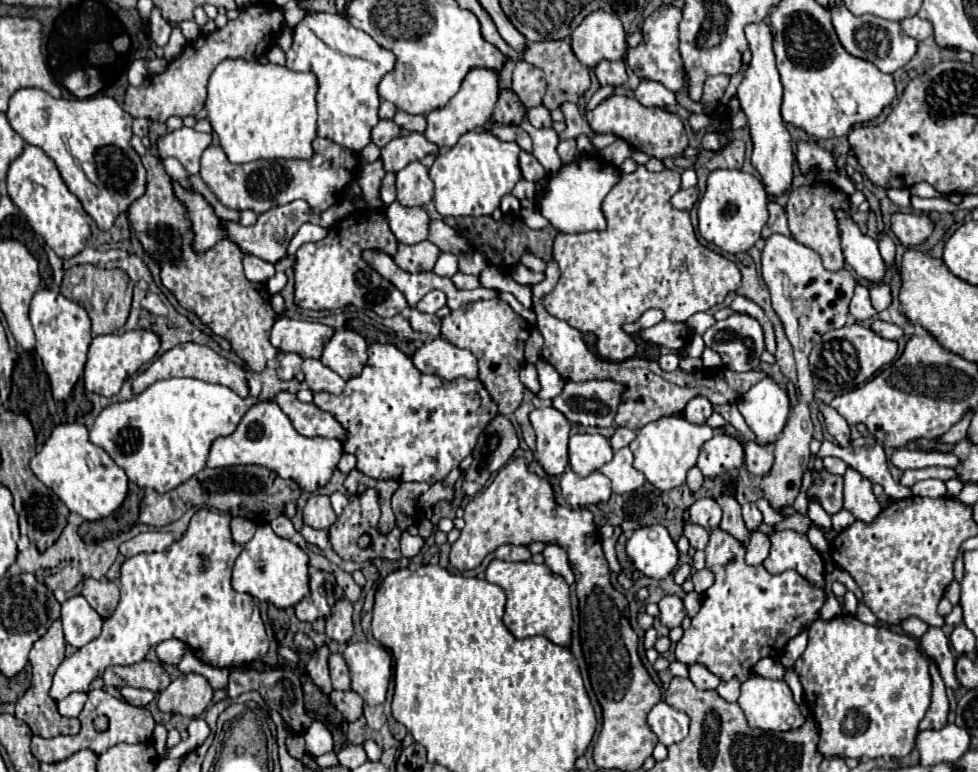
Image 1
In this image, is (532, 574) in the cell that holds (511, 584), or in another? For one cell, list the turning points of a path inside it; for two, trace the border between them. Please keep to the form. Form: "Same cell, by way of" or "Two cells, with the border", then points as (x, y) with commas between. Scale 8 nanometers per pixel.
Same cell, by way of (524, 585)

